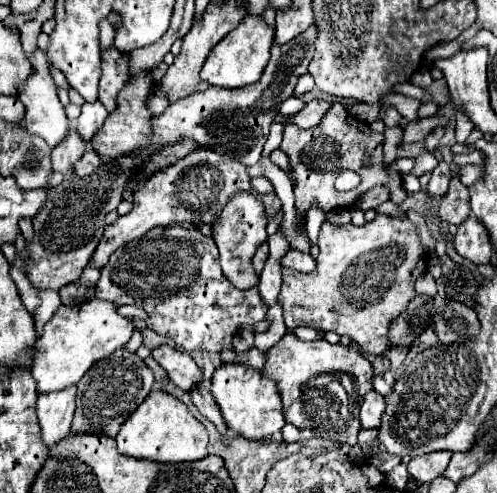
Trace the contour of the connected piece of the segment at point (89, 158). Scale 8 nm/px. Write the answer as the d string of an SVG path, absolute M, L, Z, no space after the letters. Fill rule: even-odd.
M85 151L83 153L83 157L79 159L79 165L75 165L75 173L79 175L79 177L87 177L87 175L91 175L93 171L97 171L97 167L101 165L101 157L95 153L95 151Z

